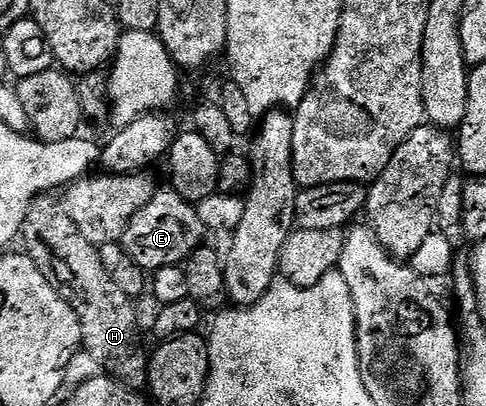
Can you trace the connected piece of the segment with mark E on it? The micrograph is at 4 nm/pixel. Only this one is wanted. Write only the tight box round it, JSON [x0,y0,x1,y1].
[123,186,208,270]

